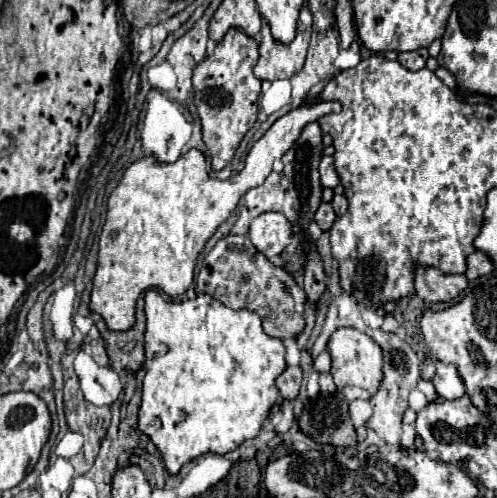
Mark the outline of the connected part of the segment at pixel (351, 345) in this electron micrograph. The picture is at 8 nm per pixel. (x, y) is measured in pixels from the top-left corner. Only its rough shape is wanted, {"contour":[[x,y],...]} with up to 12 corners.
{"contour":[[356,328],[328,340],[346,400],[370,400],[384,378],[382,348]]}

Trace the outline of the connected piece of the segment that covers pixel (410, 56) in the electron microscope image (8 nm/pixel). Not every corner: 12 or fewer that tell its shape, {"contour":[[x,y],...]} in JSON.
{"contour":[[427,48],[400,54],[398,62],[408,70],[420,70],[429,58]]}

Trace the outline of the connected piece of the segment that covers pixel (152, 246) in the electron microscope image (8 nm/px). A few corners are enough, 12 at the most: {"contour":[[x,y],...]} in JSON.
{"contour":[[304,102],[228,180],[204,154],[134,162],[108,198],[90,310],[114,332],[182,296],[204,244],[302,128]]}

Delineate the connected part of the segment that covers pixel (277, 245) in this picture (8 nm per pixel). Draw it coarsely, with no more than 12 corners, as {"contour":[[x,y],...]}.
{"contour":[[282,212],[252,220],[248,236],[264,256],[282,254],[292,224]]}

